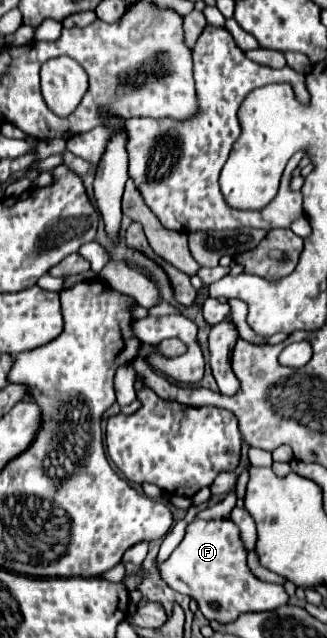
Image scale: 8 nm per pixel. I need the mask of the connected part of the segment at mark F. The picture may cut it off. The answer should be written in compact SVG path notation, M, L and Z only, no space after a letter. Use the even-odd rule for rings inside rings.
M195 518L187 530L181 544L173 554L159 566L163 580L177 592L193 596L199 602L201 614L207 620L233 622L243 612L263 612L277 610L287 604L287 594L283 586L257 580L245 564L245 548L241 546L239 530L231 520L199 520ZM209 602L219 602L219 612L211 612Z

